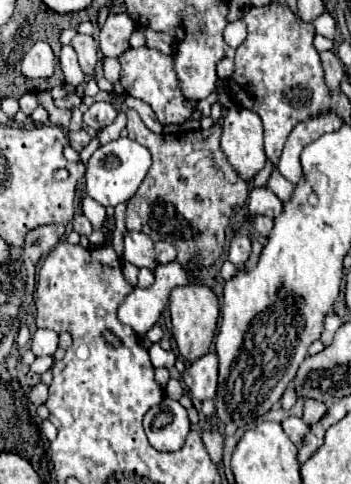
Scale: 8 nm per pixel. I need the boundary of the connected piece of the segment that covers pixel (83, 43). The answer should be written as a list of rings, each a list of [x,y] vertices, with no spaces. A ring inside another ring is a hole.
[[[77,34],[73,38],[71,46],[75,48],[75,52],[79,56],[79,64],[81,64],[81,70],[85,72],[85,76],[93,76],[95,64],[97,64],[97,46],[95,46],[93,36]]]

